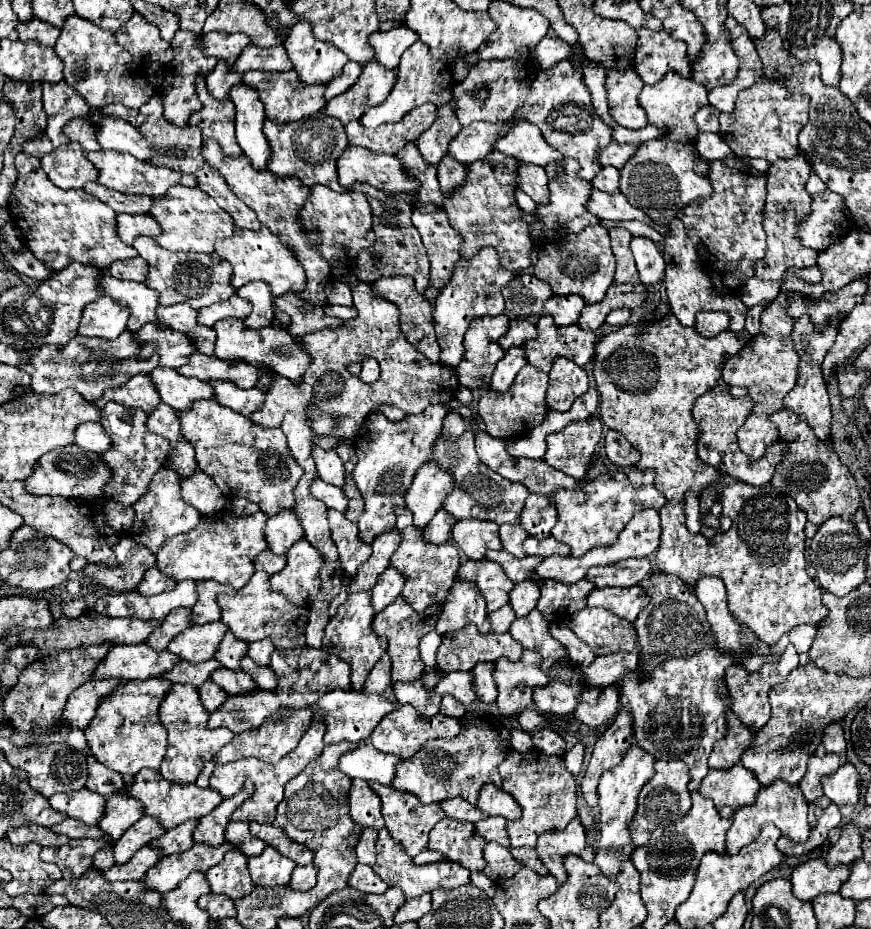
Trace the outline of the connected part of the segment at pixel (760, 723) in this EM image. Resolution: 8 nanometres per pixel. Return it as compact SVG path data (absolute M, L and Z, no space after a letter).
M788 644L788 648L782 654L782 660L778 664L762 664L762 668L754 674L746 672L740 664L728 668L726 672L726 684L730 690L730 698L732 698L732 706L730 710L736 714L736 718L754 734L758 730L762 730L770 718L770 704L768 704L768 692L772 686L780 684L780 680L784 680L794 668L798 666L798 652L792 644Z

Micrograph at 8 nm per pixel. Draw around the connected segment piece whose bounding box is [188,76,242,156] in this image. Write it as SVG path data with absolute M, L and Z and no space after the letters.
M204 76L196 78L196 94L198 100L202 102L202 110L194 112L188 120L192 126L202 128L202 138L216 138L224 154L228 156L240 156L242 150L236 142L234 134L234 104L232 100L218 100L214 98L208 88Z

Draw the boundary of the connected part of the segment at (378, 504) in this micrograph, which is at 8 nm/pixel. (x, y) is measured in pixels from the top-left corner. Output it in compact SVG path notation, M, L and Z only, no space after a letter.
M436 404L428 406L426 412L422 414L416 416L408 414L400 422L392 422L380 412L374 412L364 420L356 440L358 464L354 468L354 480L366 504L364 514L358 520L362 540L372 542L380 532L386 532L388 528L394 526L394 510L396 506L400 506L398 502L406 488L412 484L420 464L430 460L434 442L442 430L442 420L446 414L448 406Z

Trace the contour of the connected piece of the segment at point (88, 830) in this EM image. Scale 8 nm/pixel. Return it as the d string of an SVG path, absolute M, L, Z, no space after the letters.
M66 818L62 824L56 824L52 826L52 830L56 834L66 834L70 838L92 838L92 840L102 840L104 838L104 832L98 828L98 826L88 826L80 820L74 820L74 818Z

